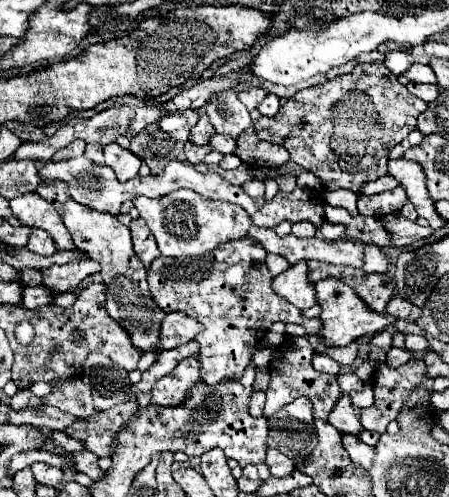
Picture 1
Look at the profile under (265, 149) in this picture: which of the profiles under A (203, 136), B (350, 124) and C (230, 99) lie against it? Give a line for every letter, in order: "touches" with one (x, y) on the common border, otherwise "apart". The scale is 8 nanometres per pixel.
A: apart
B: touches (272, 142)
C: touches (243, 131)

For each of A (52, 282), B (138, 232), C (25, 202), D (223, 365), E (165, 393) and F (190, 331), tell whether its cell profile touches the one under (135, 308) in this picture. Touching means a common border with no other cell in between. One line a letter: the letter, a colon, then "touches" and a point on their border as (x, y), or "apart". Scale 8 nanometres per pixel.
A: touches (96, 261)
B: touches (134, 250)
C: touches (58, 215)
D: touches (150, 294)
E: apart
F: touches (159, 331)

